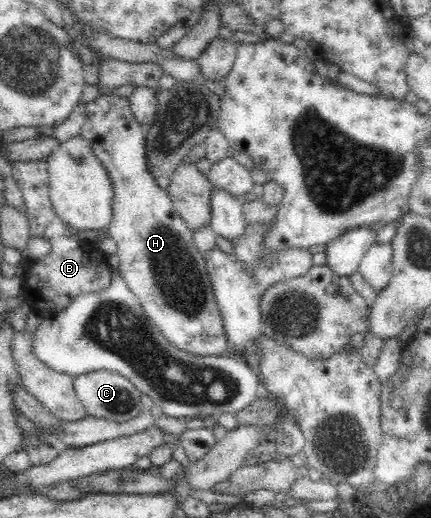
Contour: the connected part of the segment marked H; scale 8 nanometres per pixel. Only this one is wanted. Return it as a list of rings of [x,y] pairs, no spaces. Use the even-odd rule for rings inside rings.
[[[106,91],[97,96],[93,101],[86,103],[85,115],[82,123],[81,136],[91,146],[91,152],[95,154],[95,157],[99,159],[102,166],[107,170],[109,179],[112,183],[113,188],[113,199],[112,199],[112,218],[109,222],[108,227],[105,229],[104,234],[108,235],[117,244],[116,254],[120,259],[120,266],[118,272],[122,275],[122,278],[127,283],[127,288],[137,297],[147,314],[150,321],[155,324],[161,331],[162,334],[179,349],[189,352],[193,355],[203,356],[221,356],[228,354],[228,345],[226,333],[223,327],[223,320],[221,312],[219,311],[214,290],[212,289],[211,278],[207,273],[207,266],[203,253],[201,253],[195,244],[193,239],[193,231],[189,229],[189,226],[185,223],[185,220],[174,210],[171,196],[168,194],[168,190],[159,188],[157,181],[153,179],[153,174],[147,166],[147,151],[146,142],[143,135],[140,123],[135,119],[133,112],[131,112],[130,103],[128,98],[121,97],[115,93],[115,91]]]

